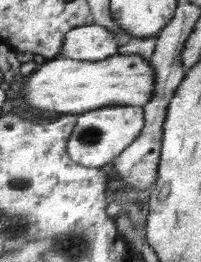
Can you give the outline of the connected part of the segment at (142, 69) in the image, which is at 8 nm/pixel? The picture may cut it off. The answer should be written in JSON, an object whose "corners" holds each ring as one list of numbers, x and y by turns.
{"corners":[[120,54,98,61,75,60,59,56,38,66,19,91,27,104,51,114,81,114,111,105,143,107,153,98,157,74,150,62,135,54]]}

